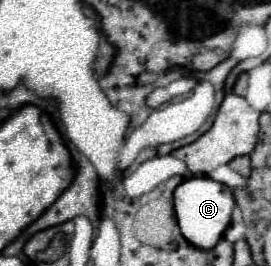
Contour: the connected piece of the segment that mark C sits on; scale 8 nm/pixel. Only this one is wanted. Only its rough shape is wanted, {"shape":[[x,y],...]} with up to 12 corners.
{"shape":[[207,176],[175,188],[181,234],[213,248],[231,222],[233,192]]}

